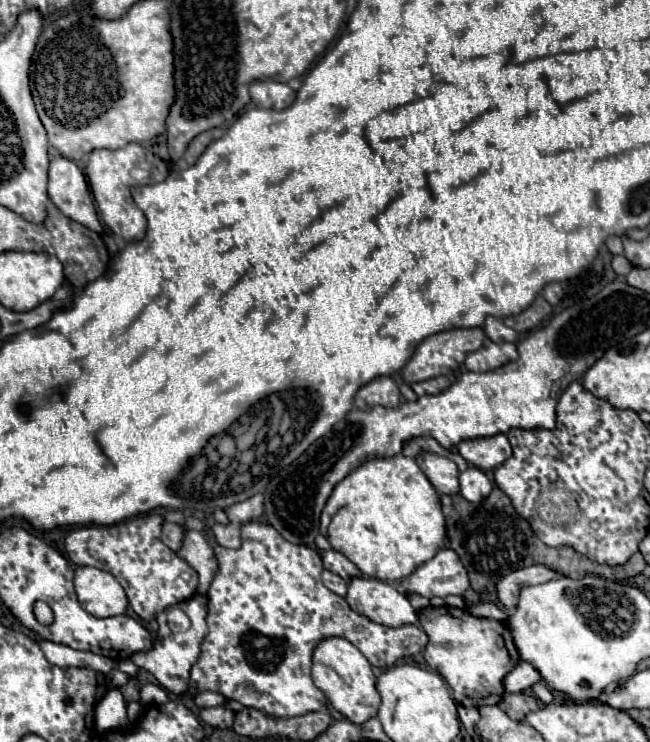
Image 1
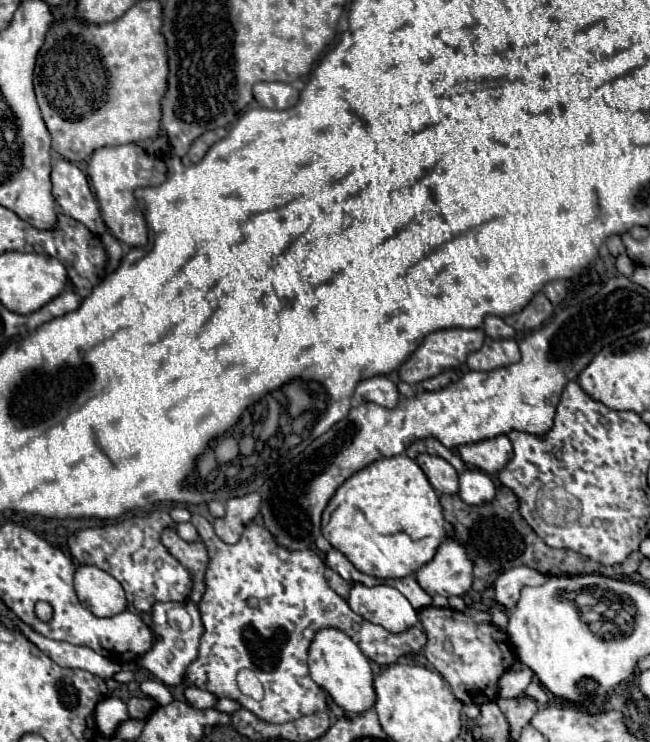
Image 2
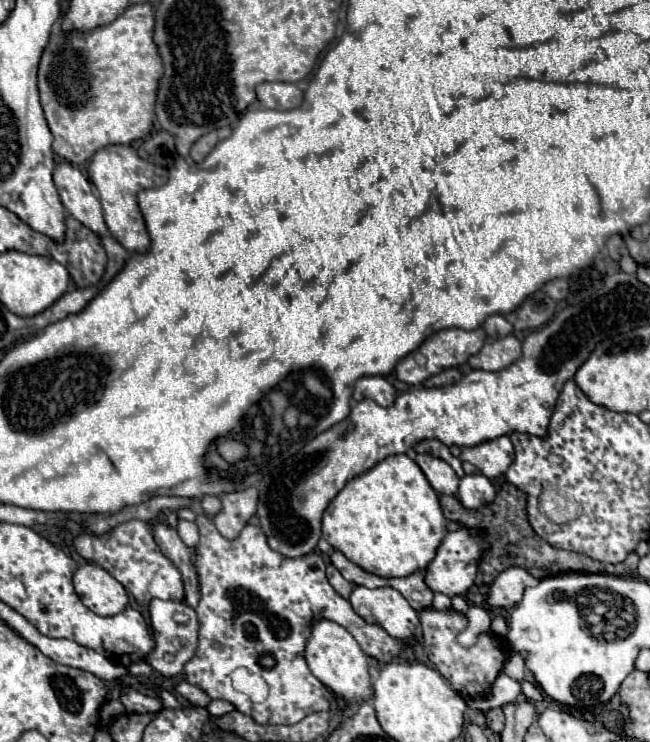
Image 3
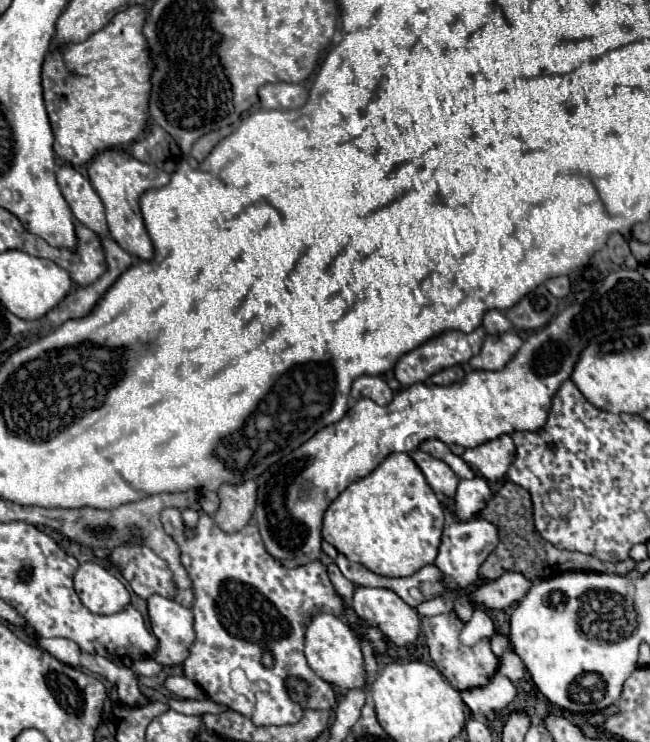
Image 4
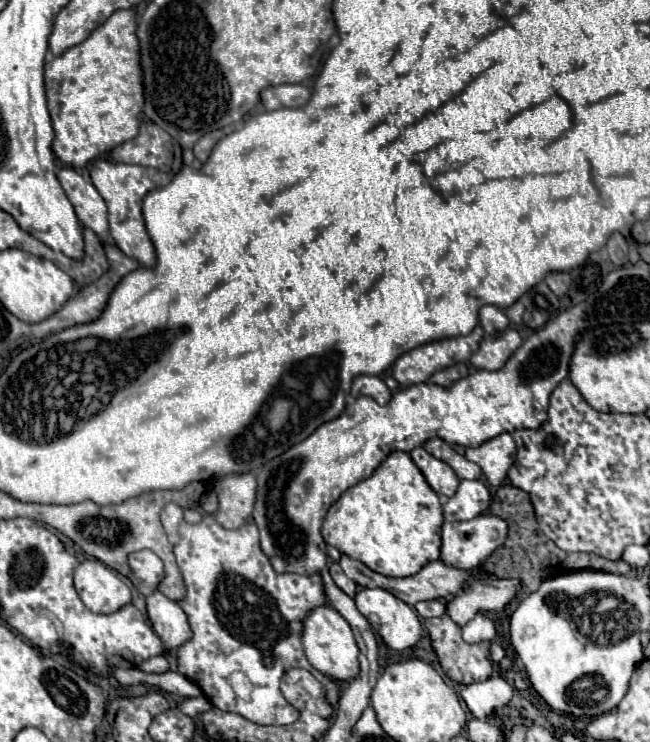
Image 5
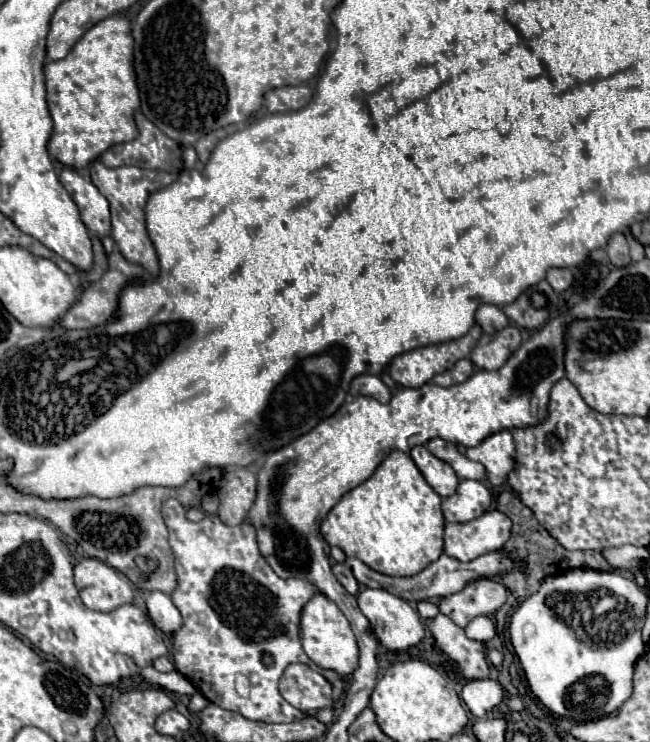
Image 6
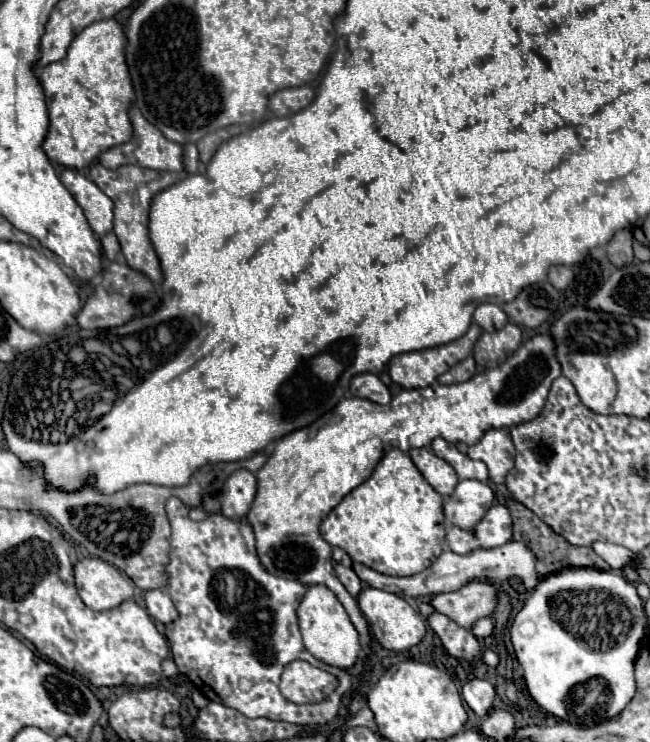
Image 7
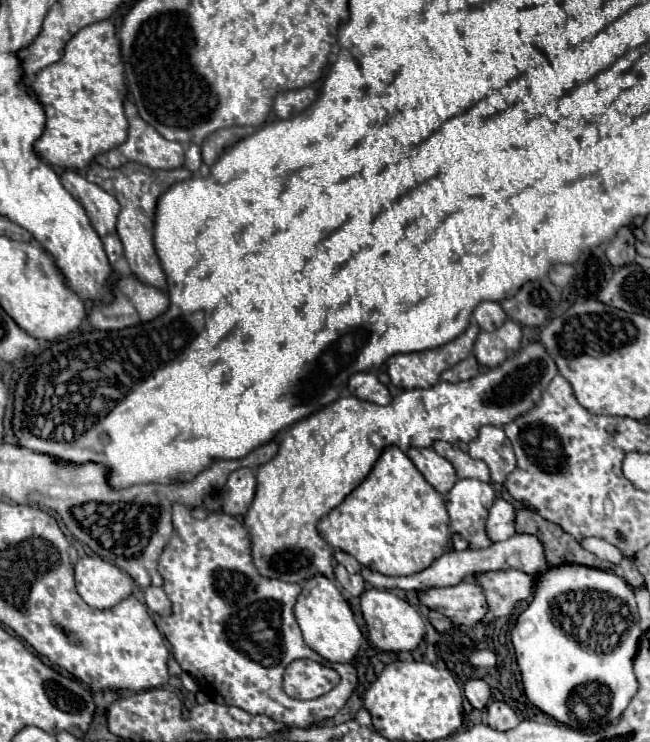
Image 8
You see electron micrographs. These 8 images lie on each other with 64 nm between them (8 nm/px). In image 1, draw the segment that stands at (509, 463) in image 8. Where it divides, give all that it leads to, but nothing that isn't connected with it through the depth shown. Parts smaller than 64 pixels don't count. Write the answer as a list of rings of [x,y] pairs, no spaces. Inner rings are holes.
[[[496,434],[490,438],[464,440],[458,444],[458,452],[466,462],[474,464],[480,470],[494,470],[506,458],[510,458],[512,448],[504,434]]]

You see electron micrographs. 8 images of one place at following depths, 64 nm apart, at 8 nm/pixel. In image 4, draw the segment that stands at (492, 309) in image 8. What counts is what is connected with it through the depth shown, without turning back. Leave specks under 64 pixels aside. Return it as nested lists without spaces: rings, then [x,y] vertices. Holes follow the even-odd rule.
[[[488,310],[484,314],[484,320],[482,320],[482,326],[488,334],[504,334],[508,330],[512,330],[512,324],[510,320],[500,312],[500,310]]]

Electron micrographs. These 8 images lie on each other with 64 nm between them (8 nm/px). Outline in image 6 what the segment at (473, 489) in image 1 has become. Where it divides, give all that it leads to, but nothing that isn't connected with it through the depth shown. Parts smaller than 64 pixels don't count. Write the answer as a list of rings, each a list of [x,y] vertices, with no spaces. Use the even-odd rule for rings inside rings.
[[[460,480],[456,492],[442,500],[446,522],[466,524],[492,506],[492,492],[478,480]]]

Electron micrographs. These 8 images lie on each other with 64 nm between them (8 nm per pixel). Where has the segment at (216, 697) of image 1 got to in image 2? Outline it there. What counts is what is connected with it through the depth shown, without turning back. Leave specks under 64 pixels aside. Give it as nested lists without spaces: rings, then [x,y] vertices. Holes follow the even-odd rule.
[[[186,686],[184,688],[184,696],[194,708],[212,708],[216,704],[216,696],[214,694],[210,694],[206,690],[200,690],[196,686]]]

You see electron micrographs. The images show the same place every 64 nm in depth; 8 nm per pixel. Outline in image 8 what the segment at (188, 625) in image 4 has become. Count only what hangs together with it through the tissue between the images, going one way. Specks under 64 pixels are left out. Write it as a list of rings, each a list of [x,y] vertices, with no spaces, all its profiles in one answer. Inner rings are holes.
[[[148,586],[144,592],[146,598],[146,606],[158,614],[168,614],[170,612],[170,600],[166,596],[166,592],[160,586]]]

